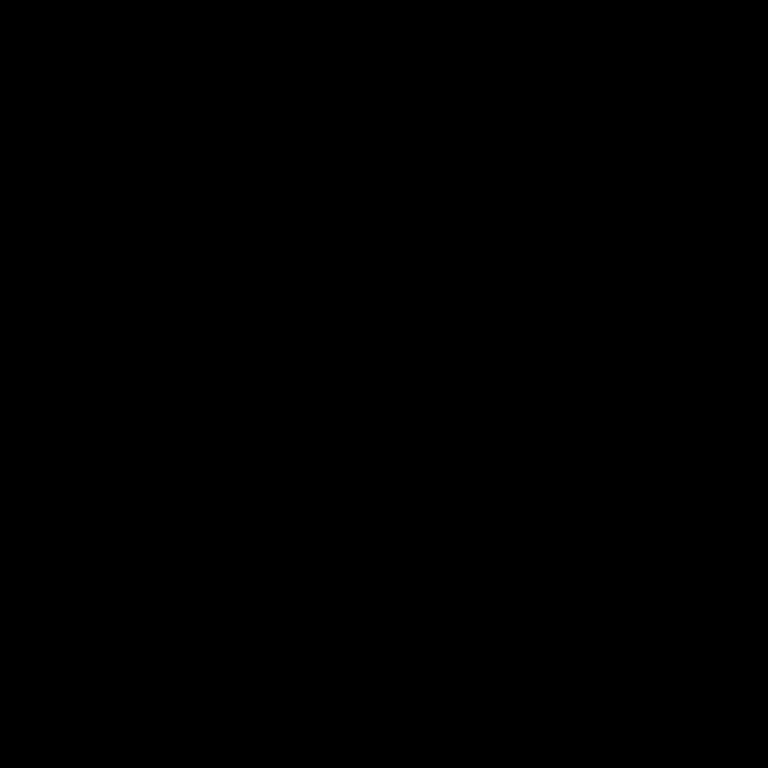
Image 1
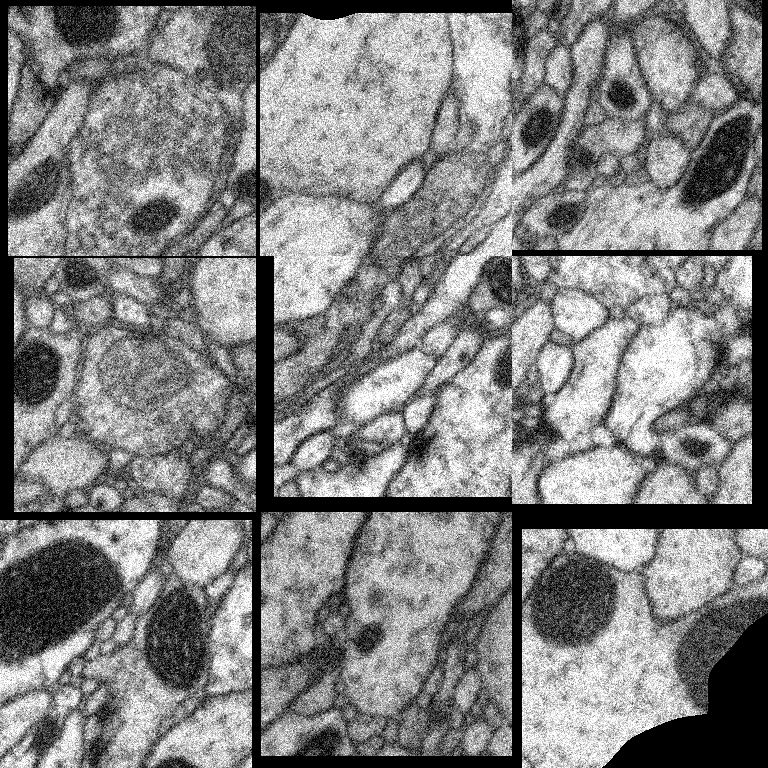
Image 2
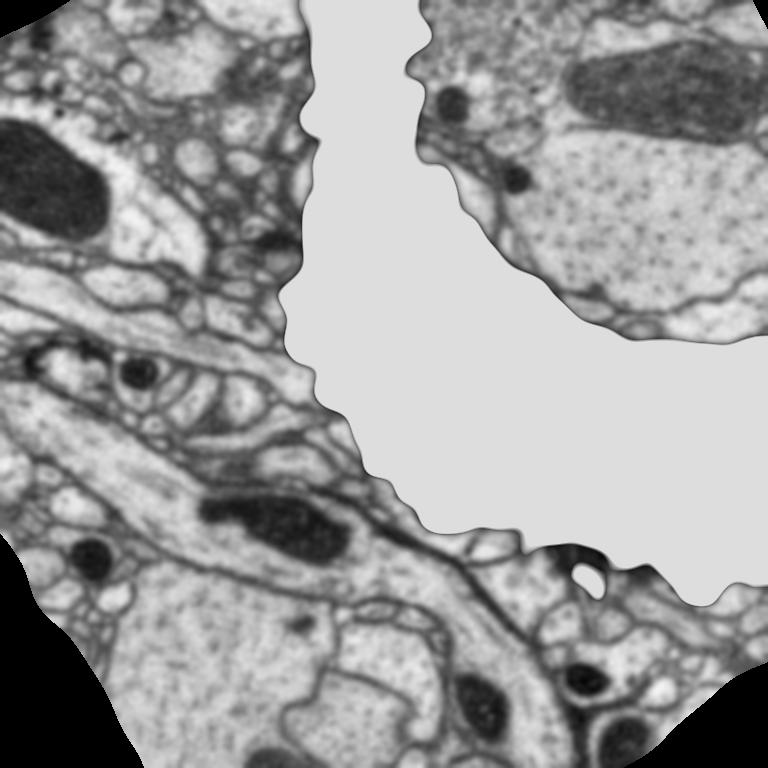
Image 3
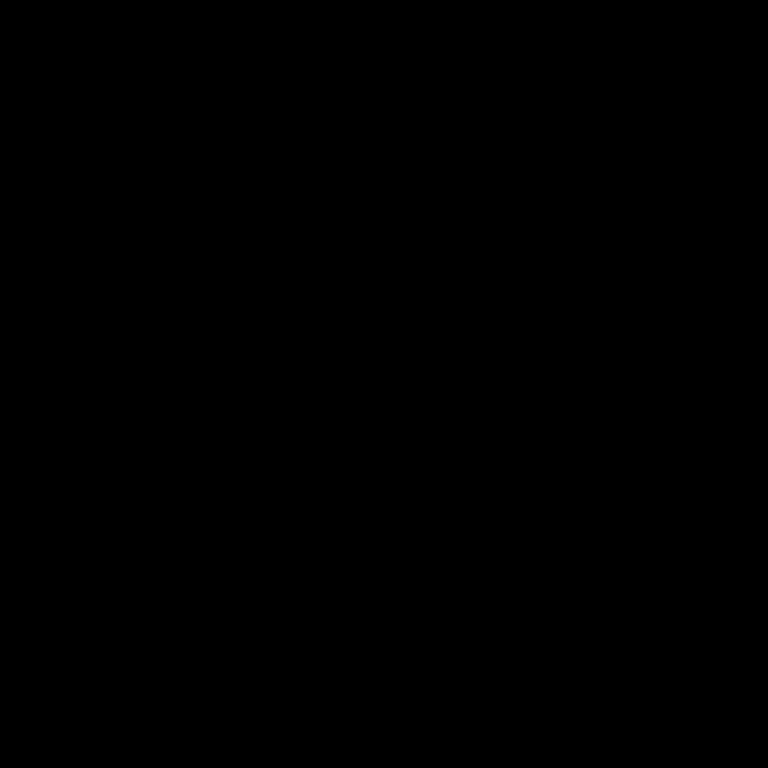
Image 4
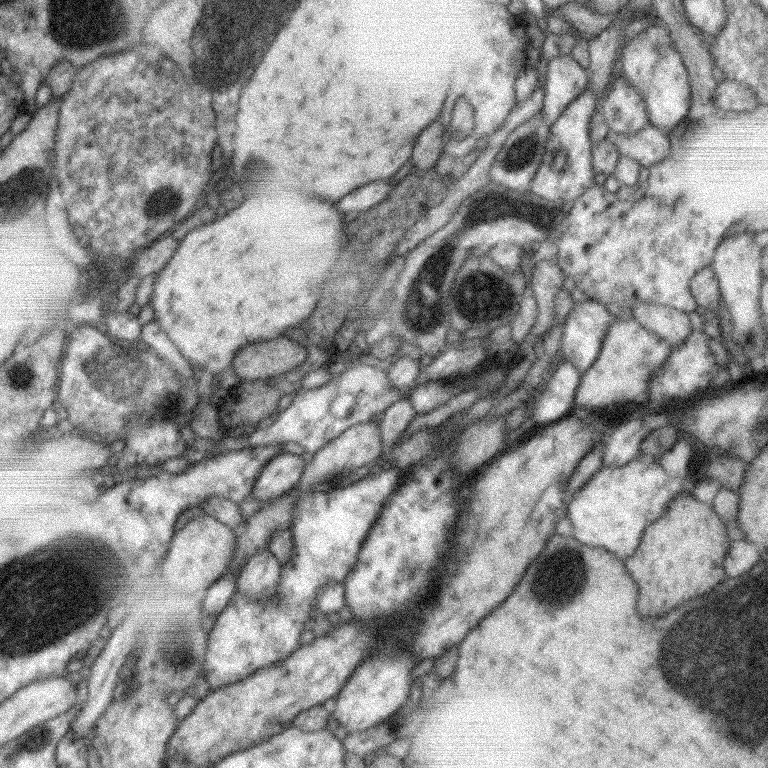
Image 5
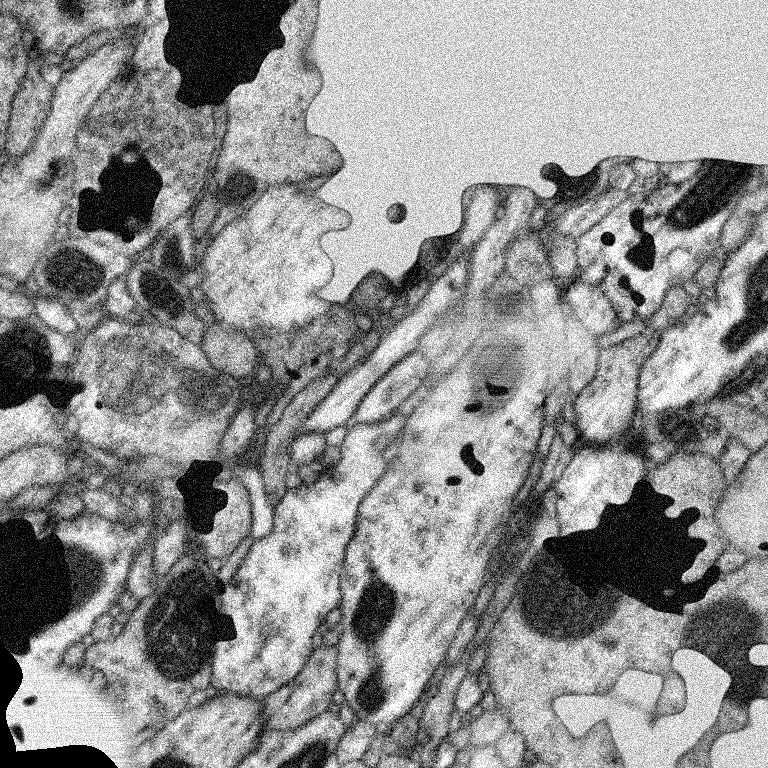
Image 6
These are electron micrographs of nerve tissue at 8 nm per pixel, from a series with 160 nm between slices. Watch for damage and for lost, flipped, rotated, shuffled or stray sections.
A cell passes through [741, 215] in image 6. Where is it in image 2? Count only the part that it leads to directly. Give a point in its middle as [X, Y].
[730, 241]

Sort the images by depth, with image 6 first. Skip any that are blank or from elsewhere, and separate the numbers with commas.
6, 2, 5, 3

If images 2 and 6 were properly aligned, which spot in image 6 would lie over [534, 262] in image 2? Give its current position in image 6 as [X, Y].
[551, 270]

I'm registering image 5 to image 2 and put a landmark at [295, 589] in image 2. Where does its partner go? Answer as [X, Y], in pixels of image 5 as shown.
[291, 602]

